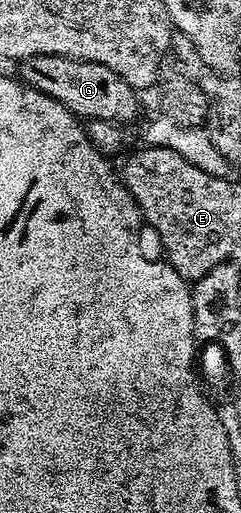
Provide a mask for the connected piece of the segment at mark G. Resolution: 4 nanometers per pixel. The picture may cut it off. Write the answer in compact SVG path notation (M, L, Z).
M36 55L20 60L19 78L28 87L59 101L70 117L82 115L108 116L117 113L125 103L126 84L119 82L115 73L95 61L74 55Z

